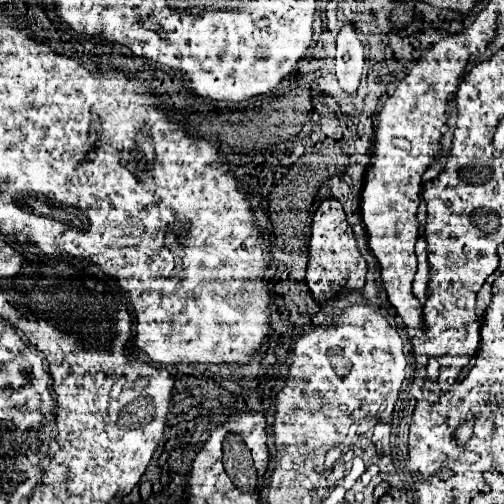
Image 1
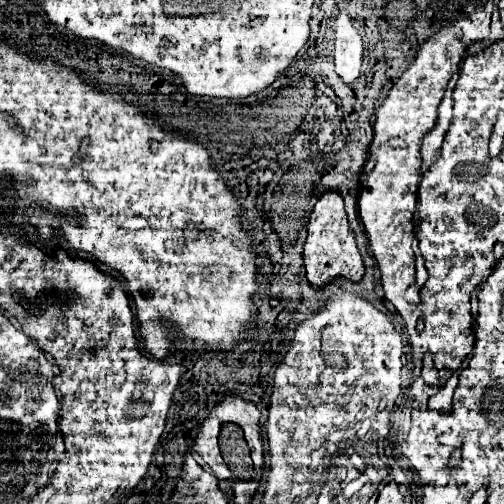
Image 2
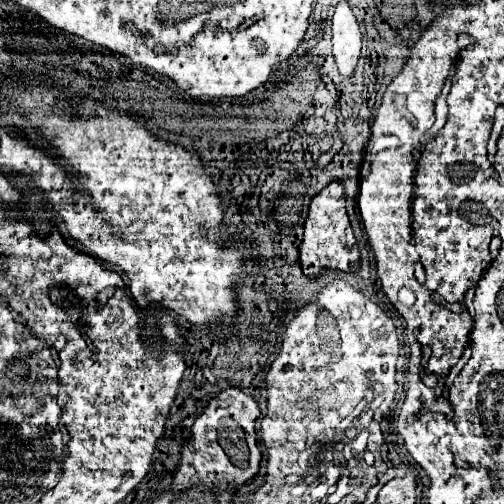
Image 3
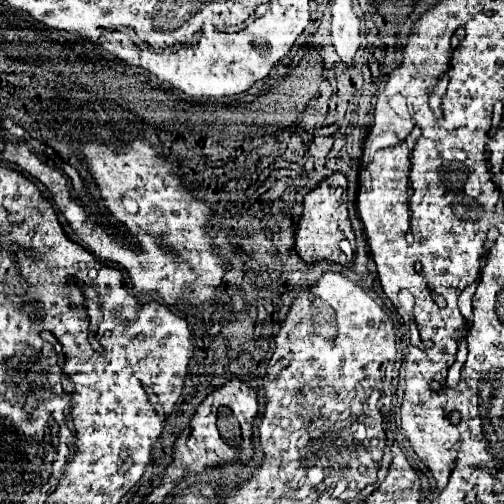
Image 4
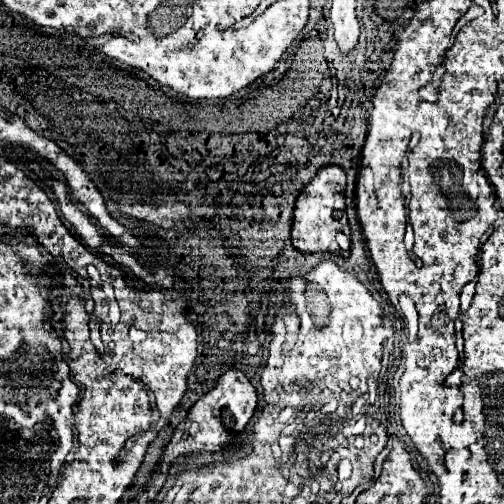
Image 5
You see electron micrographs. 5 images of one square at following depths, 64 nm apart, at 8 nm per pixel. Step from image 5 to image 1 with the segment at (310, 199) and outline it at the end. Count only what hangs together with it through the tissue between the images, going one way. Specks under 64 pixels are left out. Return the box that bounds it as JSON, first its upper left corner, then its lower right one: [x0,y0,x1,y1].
[306,198,366,304]

